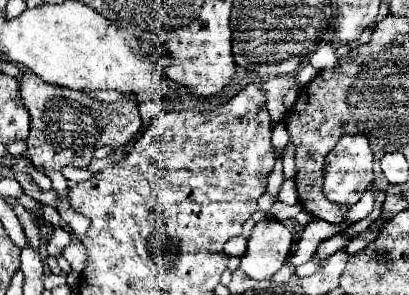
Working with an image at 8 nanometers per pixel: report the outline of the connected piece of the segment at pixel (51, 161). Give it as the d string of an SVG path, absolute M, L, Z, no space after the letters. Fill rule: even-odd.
M24 73L20 81L22 103L30 111L30 135L26 139L28 155L36 167L60 171L64 165L88 167L94 145L108 145L112 149L128 145L142 129L136 103L98 103L88 95L42 83L34 73Z

